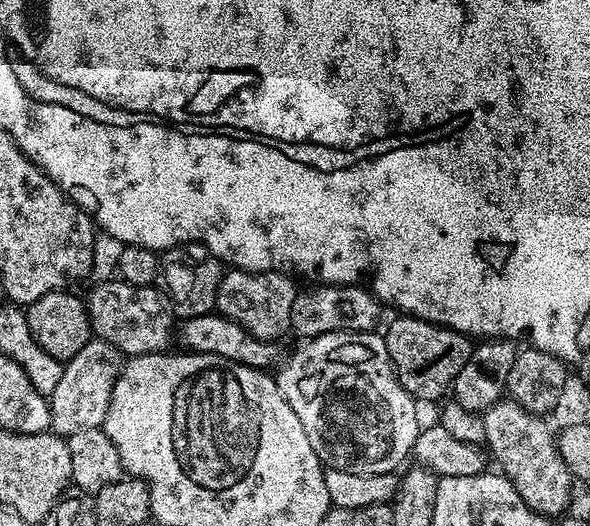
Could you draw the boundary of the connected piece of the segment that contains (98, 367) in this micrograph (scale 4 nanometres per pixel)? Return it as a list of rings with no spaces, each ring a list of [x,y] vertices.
[[[91,339],[70,361],[65,362],[56,391],[48,395],[50,403],[50,429],[59,437],[70,437],[76,431],[101,429],[112,399],[114,384],[122,372],[123,354],[107,341]]]

